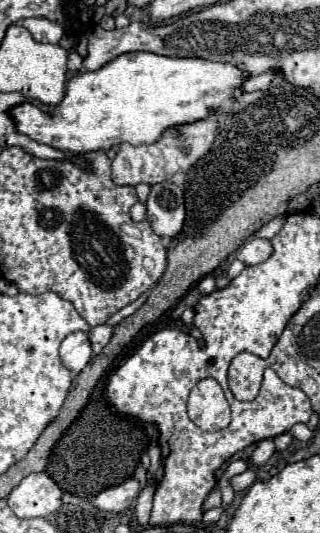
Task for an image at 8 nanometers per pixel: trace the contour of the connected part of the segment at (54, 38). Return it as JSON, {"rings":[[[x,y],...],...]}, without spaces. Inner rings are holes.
{"rings":[[[24,19],[20,21],[20,25],[24,25],[40,43],[58,43],[66,33],[60,23],[48,19]]]}

